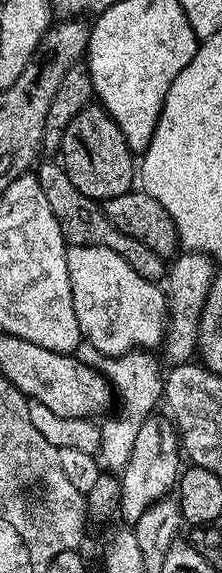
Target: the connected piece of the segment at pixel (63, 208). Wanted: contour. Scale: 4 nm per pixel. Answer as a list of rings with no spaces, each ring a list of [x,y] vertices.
[[[60,161],[43,162],[36,167],[35,173],[43,188],[43,196],[47,196],[47,204],[51,204],[51,212],[55,216],[55,220],[59,220],[59,228],[69,246],[111,248],[111,252],[119,252],[119,256],[123,256],[123,260],[127,260],[127,264],[131,264],[131,268],[135,268],[135,272],[139,272],[139,276],[143,276],[143,280],[160,283],[166,277],[166,259],[151,252],[151,248],[147,248],[147,244],[119,232],[119,228],[115,228],[115,224],[111,224],[111,220],[107,220],[102,203],[83,196],[83,192],[79,192],[79,188],[75,188],[75,184],[71,184]]]

